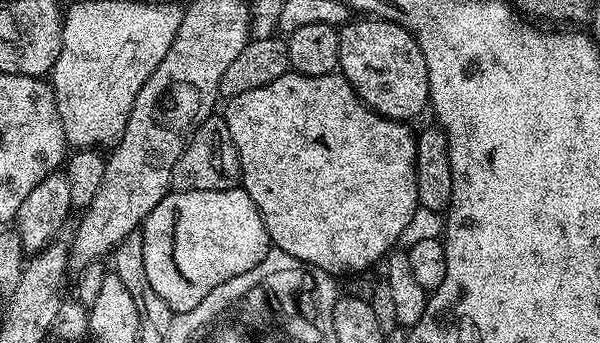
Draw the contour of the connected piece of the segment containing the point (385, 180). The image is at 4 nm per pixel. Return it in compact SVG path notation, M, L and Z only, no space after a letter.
M295 71L277 77L277 81L269 81L269 85L261 85L261 89L249 89L249 93L241 93L237 97L226 100L225 118L229 125L229 137L233 137L233 145L239 158L239 177L241 186L249 197L253 197L253 205L261 213L265 221L265 229L269 233L272 244L295 257L299 264L315 268L316 272L327 275L358 276L366 272L375 262L382 260L399 243L405 225L409 225L409 217L419 208L417 197L417 177L415 176L415 141L416 136L406 122L398 119L385 119L372 111L366 103L362 103L359 94L349 85L349 81L341 73L332 73L313 77L298 75Z

